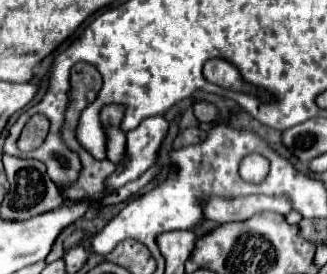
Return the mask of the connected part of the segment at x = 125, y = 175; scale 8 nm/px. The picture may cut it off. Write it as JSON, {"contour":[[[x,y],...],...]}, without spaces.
{"contour":[[[147,117],[137,129],[127,133],[127,157],[123,161],[123,171],[121,175],[111,175],[107,179],[107,187],[111,191],[139,179],[149,167],[157,163],[157,151],[161,149],[167,129],[169,123],[165,117]]]}

